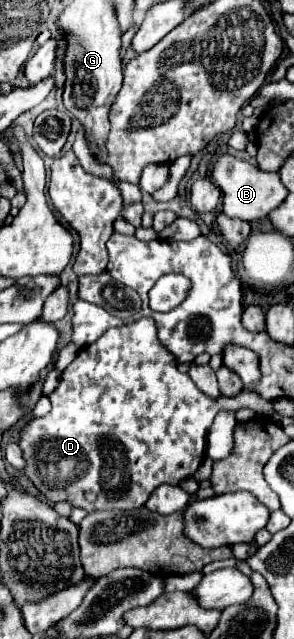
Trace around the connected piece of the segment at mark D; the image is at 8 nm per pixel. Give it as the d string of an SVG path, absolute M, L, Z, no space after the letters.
M151 316L111 328L95 344L81 348L77 358L61 372L61 382L49 396L53 408L47 416L31 420L19 436L25 458L25 476L45 496L49 504L67 500L73 508L95 510L137 510L145 506L149 494L161 484L179 484L193 476L205 458L207 430L221 408L250 408L257 415L276 414L271 401L252 392L235 398L211 400L197 390L189 374L177 370L175 358L159 344L157 326Z

